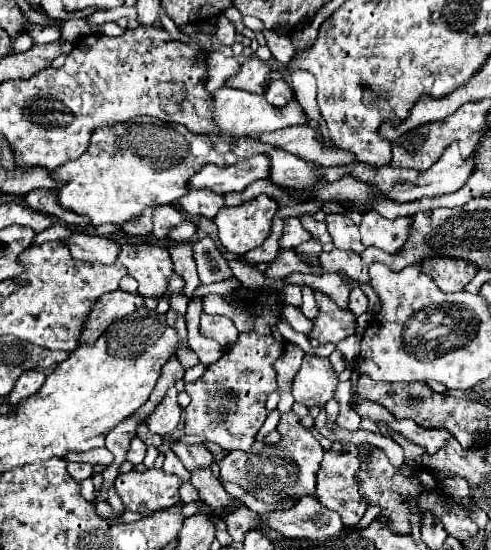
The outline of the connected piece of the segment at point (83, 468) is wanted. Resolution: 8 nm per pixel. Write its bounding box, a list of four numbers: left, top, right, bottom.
[68,462,92,482]

